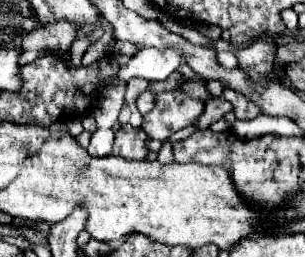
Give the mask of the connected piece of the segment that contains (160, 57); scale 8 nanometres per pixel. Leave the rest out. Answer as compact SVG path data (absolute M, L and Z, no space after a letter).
M146 47L138 51L130 59L130 63L118 71L118 77L122 81L128 81L130 77L146 77L148 81L162 81L182 65L186 65L186 55L182 55L182 51L174 51L174 47L168 47L166 51Z

